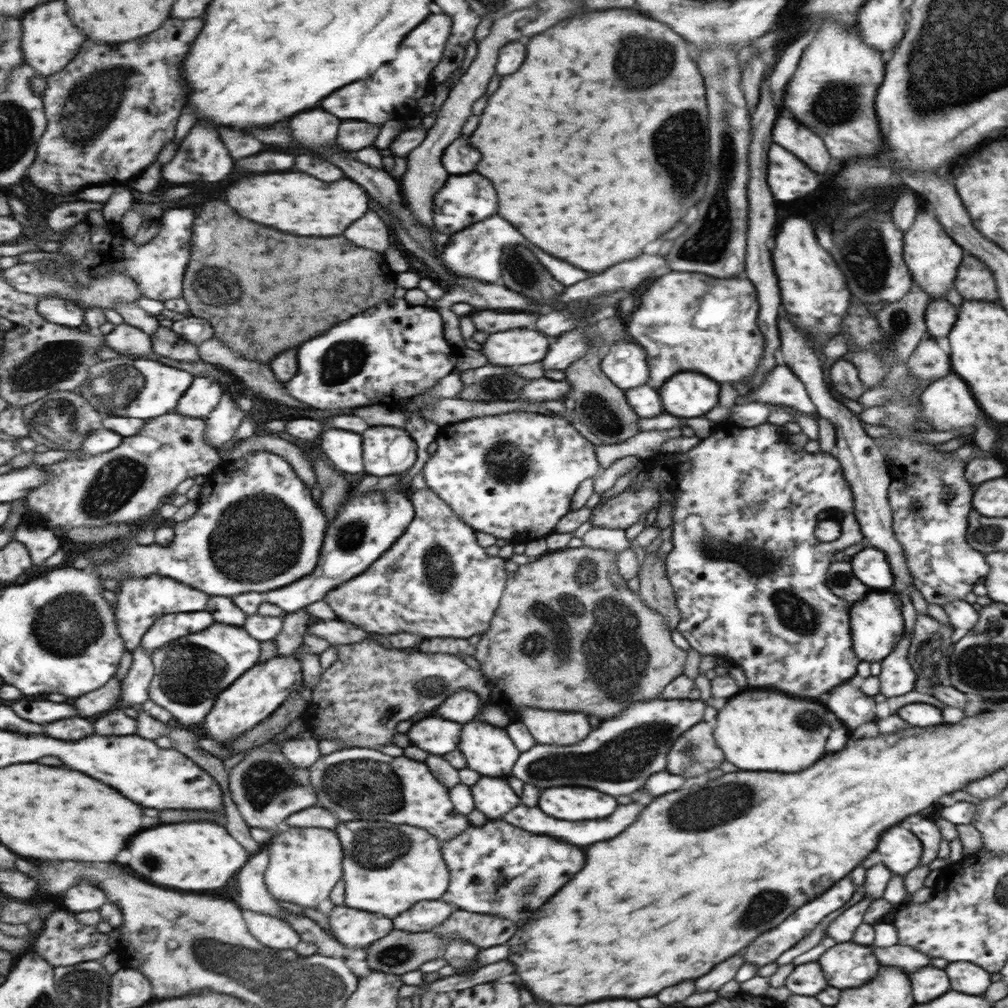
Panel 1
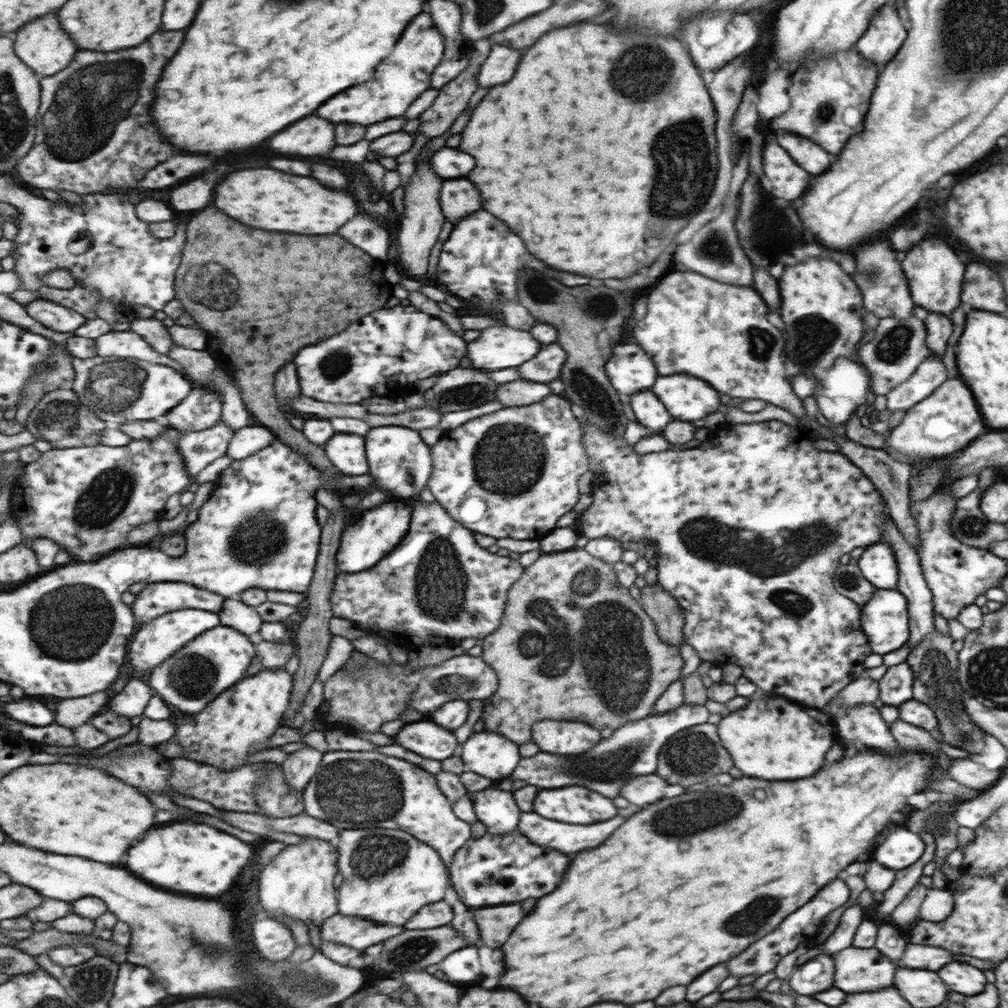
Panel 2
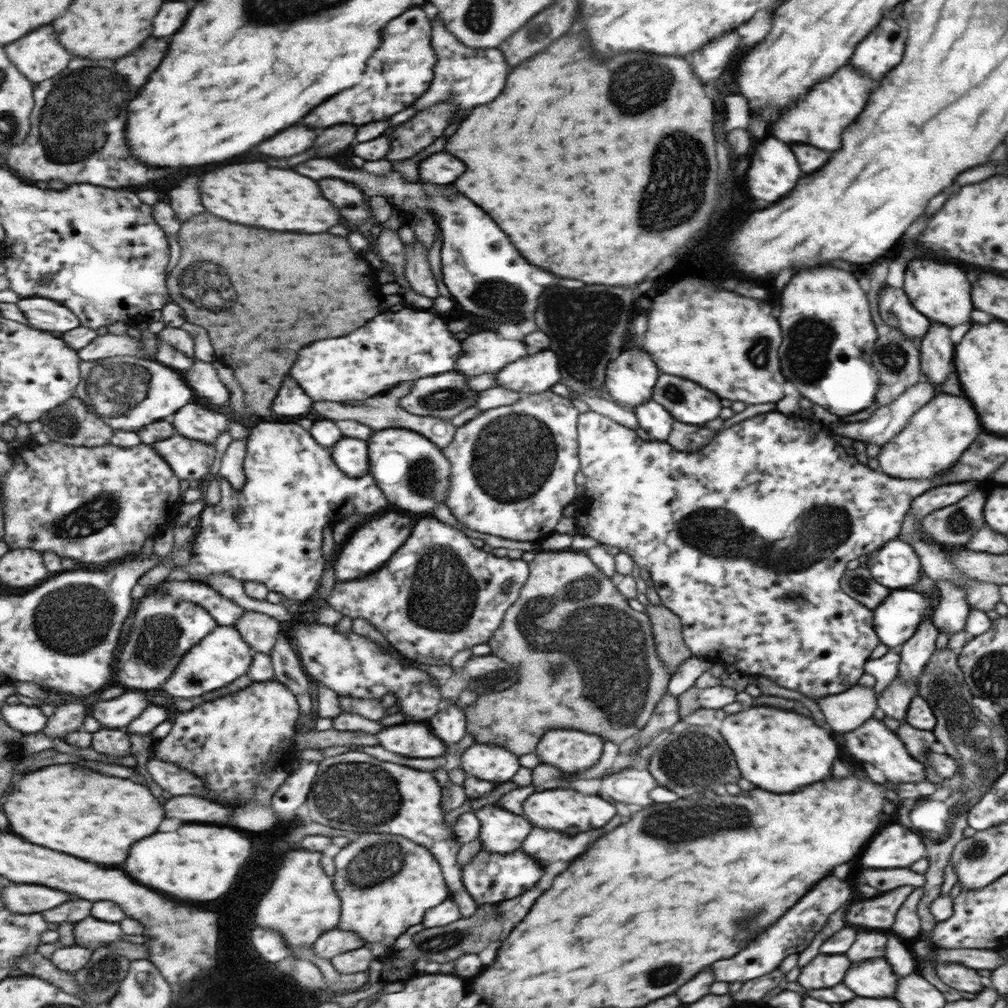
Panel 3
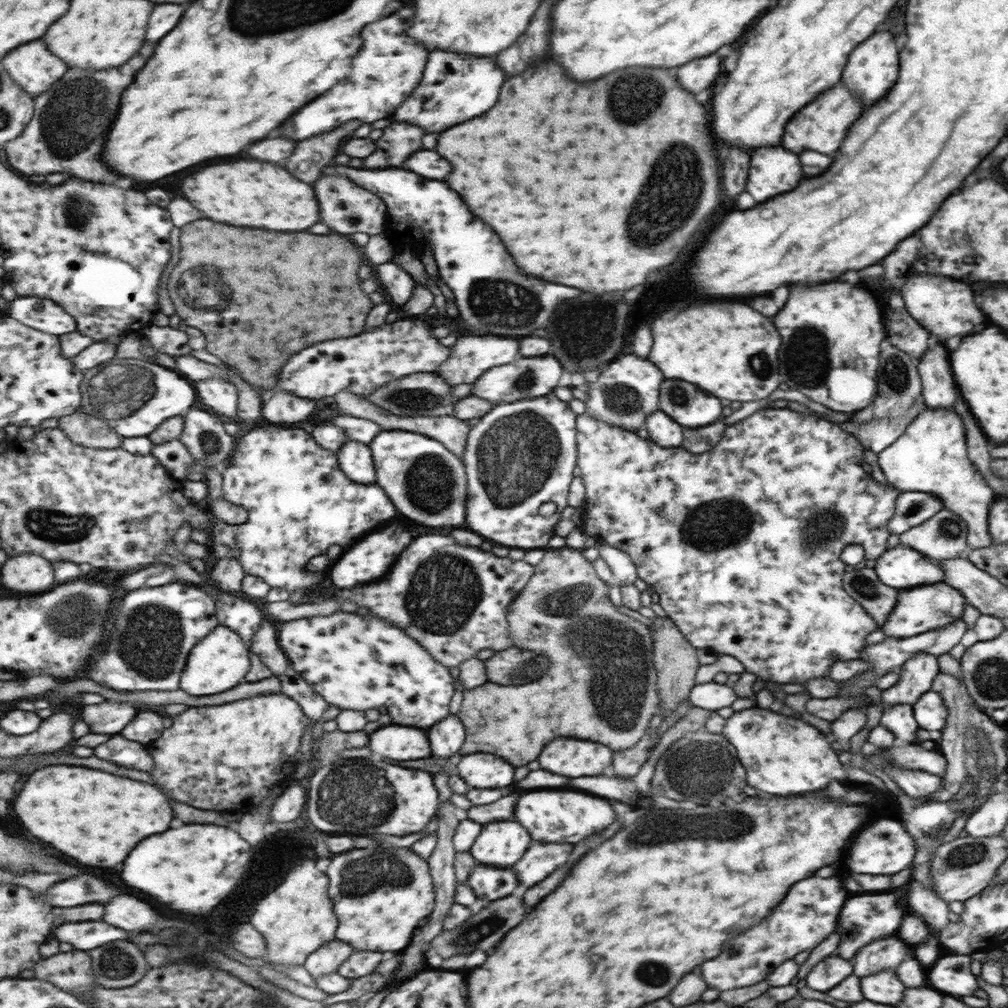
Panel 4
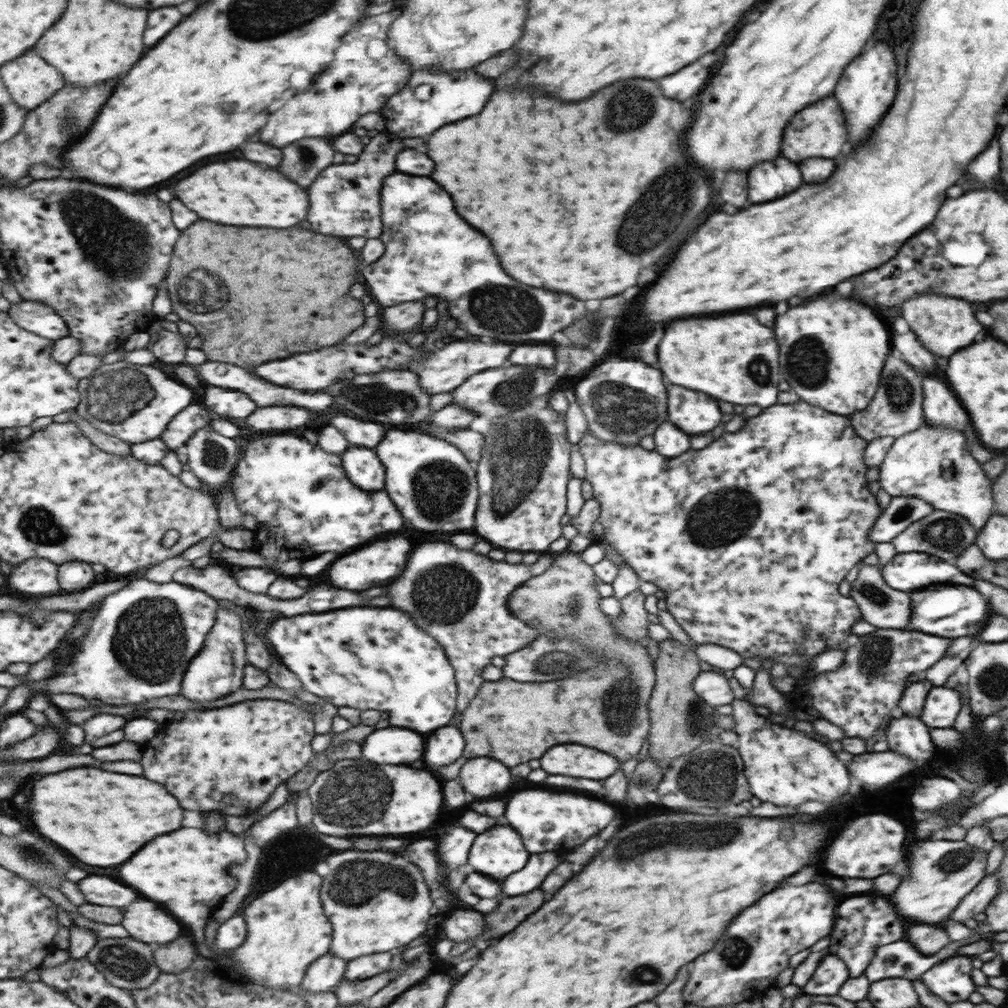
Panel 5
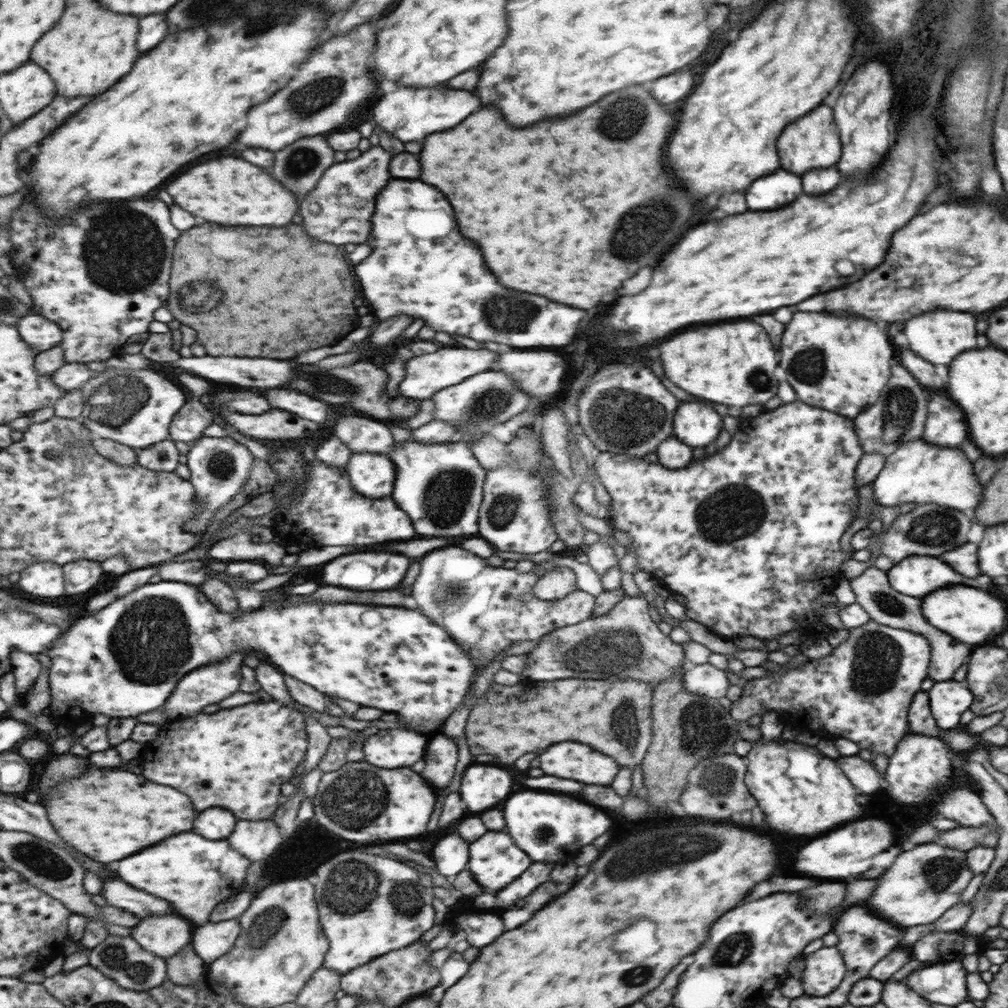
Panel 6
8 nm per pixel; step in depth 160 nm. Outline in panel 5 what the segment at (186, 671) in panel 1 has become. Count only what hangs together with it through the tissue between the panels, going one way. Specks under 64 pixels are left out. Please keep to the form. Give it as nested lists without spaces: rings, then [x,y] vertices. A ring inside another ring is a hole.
[[[219,606],[218,620],[213,630],[207,636],[203,652],[190,662],[191,668],[187,668],[187,676],[183,680],[183,696],[197,700],[197,702],[211,702],[229,696],[231,692],[237,692],[243,686],[245,678],[245,666],[249,660],[247,656],[246,641],[243,632],[243,620],[235,610],[230,611]]]

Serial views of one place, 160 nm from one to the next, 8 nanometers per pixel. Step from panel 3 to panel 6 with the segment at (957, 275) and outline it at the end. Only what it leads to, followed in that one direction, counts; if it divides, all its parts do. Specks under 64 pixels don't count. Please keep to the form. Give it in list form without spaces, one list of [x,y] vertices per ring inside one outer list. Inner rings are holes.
[[[953,310],[925,312],[923,316],[915,316],[915,320],[907,320],[903,332],[907,336],[907,348],[933,366],[935,364],[947,366],[957,354],[975,346],[975,318],[967,312],[953,312]]]

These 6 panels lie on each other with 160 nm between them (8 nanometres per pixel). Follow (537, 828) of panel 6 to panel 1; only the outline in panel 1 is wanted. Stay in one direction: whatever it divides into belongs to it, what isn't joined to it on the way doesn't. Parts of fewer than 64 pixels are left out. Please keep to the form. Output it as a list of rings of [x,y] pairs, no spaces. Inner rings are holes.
[[[547,788],[539,794],[537,808],[559,820],[595,820],[613,812],[615,798],[591,788]]]

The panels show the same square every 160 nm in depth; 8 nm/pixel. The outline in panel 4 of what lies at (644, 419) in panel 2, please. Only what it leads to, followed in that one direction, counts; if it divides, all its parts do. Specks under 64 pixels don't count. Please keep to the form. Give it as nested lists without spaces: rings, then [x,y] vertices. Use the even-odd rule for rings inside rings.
[[[654,410],[644,420],[648,439],[663,448],[679,447],[682,439],[682,426],[673,422],[661,410]]]

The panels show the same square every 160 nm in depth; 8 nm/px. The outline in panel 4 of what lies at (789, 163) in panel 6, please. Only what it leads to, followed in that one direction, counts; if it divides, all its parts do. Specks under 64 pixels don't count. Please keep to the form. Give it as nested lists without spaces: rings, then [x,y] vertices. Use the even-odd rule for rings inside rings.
[[[835,84],[831,92],[823,92],[819,100],[813,100],[803,108],[803,112],[795,114],[795,120],[787,124],[787,136],[783,136],[783,148],[791,148],[791,152],[803,152],[803,150],[815,150],[815,152],[835,152],[849,128],[849,124],[859,118],[861,114],[861,102],[855,94],[851,94],[845,84]]]

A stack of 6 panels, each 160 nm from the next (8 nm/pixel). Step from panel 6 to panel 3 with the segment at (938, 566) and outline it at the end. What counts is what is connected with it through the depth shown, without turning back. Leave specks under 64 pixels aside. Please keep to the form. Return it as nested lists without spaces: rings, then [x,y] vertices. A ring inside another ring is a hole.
[[[893,539],[866,557],[866,568],[879,584],[889,589],[911,588],[923,572],[913,546]]]

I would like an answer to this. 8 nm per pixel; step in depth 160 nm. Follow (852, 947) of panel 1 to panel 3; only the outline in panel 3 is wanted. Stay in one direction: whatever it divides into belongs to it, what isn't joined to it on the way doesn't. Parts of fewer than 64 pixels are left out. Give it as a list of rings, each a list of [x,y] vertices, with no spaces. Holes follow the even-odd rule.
[[[871,958],[861,962],[851,962],[851,972],[843,984],[865,998],[887,998],[895,990],[895,976],[883,958]]]

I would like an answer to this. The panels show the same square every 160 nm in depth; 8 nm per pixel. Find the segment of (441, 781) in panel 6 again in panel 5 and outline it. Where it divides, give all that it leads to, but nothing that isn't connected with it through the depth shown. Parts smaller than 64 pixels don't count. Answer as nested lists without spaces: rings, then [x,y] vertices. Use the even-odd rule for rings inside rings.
[[[447,725],[433,732],[433,736],[427,740],[427,756],[425,762],[429,766],[441,768],[457,762],[461,756],[464,756],[465,738],[464,731],[461,728]]]

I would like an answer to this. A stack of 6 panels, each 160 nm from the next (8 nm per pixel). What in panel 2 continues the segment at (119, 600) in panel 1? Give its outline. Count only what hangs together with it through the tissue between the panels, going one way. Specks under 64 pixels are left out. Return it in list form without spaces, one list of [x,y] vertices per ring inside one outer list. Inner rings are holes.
[[[156,582],[147,586],[135,595],[134,602],[130,605],[135,614],[137,629],[143,624],[175,610],[189,608],[202,609],[203,611],[219,612],[225,604],[225,598],[217,592],[204,588],[197,588],[185,582]]]

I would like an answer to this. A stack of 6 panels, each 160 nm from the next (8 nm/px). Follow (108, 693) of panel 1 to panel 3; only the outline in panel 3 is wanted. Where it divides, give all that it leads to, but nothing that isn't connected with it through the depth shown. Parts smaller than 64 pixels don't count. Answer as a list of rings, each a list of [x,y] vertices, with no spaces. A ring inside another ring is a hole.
[[[71,702],[57,708],[57,714],[51,716],[47,728],[43,730],[51,738],[63,738],[67,732],[75,732],[83,726],[89,714],[89,704],[85,702]]]

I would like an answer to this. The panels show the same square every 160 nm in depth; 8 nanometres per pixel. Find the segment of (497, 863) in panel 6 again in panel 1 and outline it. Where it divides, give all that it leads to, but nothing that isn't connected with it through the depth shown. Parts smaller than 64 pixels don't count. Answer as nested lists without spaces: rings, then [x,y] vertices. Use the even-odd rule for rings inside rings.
[[[482,775],[472,786],[476,809],[484,812],[489,820],[505,820],[505,816],[521,804],[521,798],[501,777]]]

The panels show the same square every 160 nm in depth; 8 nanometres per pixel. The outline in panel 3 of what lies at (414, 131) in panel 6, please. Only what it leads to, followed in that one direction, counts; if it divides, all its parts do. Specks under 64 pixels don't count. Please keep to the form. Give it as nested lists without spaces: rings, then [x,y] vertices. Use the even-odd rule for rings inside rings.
[[[435,18],[432,32],[432,43],[435,47],[435,54],[438,56],[438,63],[435,65],[435,78],[429,90],[413,104],[417,112],[443,101],[453,101],[461,104],[461,110],[457,112],[457,118],[459,118],[459,114],[473,110],[479,104],[493,102],[505,90],[507,76],[509,76],[509,64],[500,48],[474,49],[465,46],[446,27],[446,24],[437,18]]]

